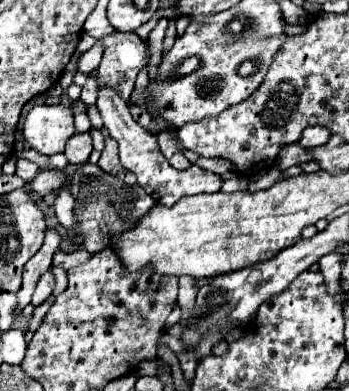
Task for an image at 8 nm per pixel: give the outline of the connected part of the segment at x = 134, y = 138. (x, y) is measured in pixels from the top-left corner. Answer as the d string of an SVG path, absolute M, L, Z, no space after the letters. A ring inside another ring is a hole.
M97 71L91 73L95 77L95 83L99 87L99 99L97 99L97 109L103 117L103 123L107 127L107 131L111 133L111 137L119 143L119 155L121 155L121 163L127 171L135 173L137 175L137 183L157 201L157 203L163 203L163 205L175 205L181 197L185 195L199 195L199 193L213 193L213 191L219 191L221 189L221 177L215 175L215 173L209 173L209 171L203 171L201 167L197 165L191 165L189 169L185 171L177 171L169 165L169 161L165 161L163 153L159 151L159 143L157 143L157 137L151 135L149 131L145 131L129 113L129 107L127 103L119 97L119 93L105 85Z

